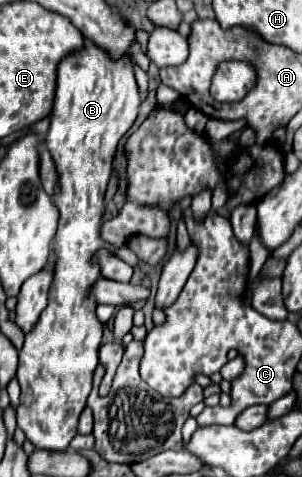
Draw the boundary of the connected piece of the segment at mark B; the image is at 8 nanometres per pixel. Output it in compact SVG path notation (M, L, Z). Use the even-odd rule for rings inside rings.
M85 41L83 49L61 61L57 75L55 103L51 113L51 127L45 137L45 145L57 169L57 193L53 195L53 205L59 209L59 229L51 245L51 253L55 253L55 279L49 287L49 305L43 309L41 319L33 327L33 333L25 335L23 349L19 351L19 369L17 369L17 381L21 385L17 427L23 429L25 437L37 449L65 451L69 447L71 439L77 433L77 419L91 393L93 371L99 363L97 351L104 326L95 315L97 301L89 293L93 283L101 277L101 269L95 263L95 253L99 249L107 249L111 255L117 255L132 267L139 263L137 255L129 247L113 247L111 243L101 239L101 225L105 215L105 191L113 171L113 157L117 153L117 145L121 137L135 123L139 105L141 105L141 97L133 77L133 67L127 57L119 61L111 61L105 55L105 51L97 49L91 41Z

